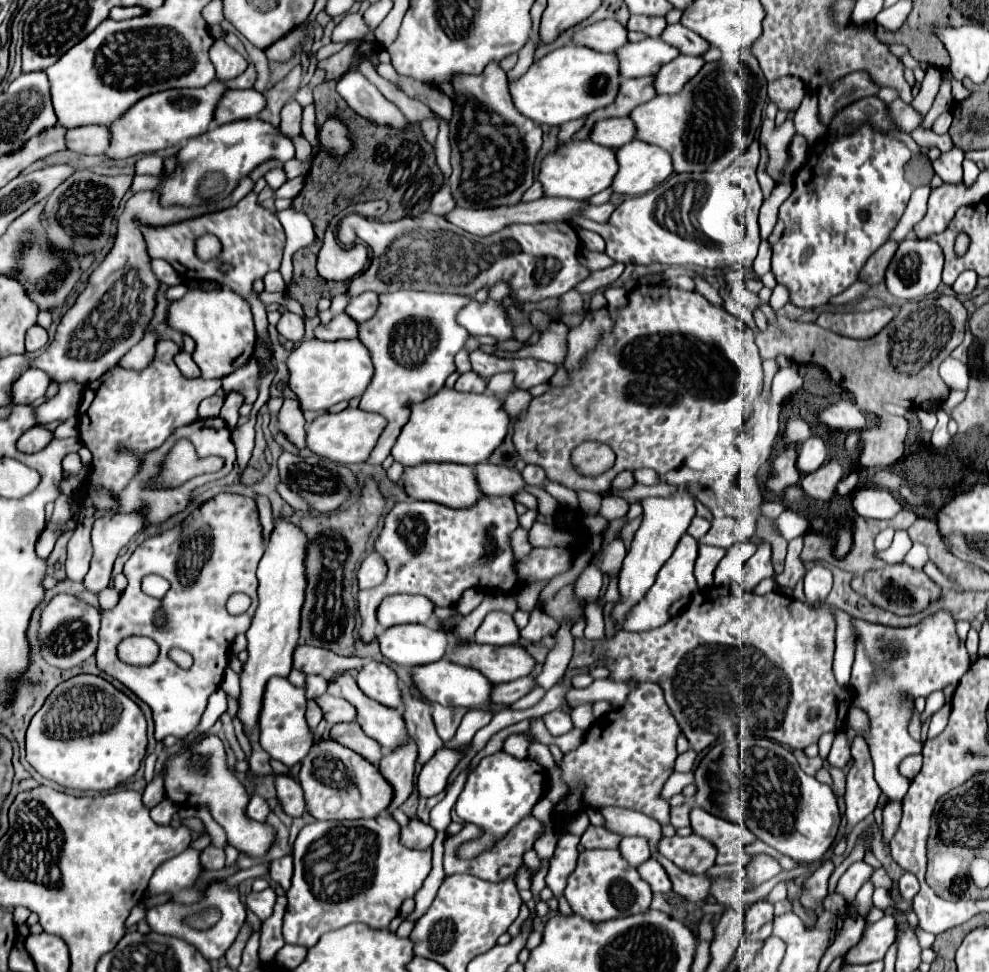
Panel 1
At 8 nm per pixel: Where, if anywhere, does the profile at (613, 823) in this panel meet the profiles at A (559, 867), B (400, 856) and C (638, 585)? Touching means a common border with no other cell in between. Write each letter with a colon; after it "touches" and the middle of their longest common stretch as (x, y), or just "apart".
A: apart
B: apart
C: apart

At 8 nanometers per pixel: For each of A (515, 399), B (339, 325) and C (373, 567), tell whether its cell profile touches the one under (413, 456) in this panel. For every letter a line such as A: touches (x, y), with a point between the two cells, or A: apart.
A: touches (505, 410)
B: apart
C: apart

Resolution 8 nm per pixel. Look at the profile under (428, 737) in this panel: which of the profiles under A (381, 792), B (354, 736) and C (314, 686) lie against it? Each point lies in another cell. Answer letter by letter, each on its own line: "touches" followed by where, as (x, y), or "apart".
A: apart
B: apart
C: apart

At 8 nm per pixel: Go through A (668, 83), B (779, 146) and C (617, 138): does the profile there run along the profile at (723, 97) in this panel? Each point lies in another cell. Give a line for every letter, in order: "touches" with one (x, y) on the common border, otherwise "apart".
A: touches (684, 86)
B: touches (759, 129)
C: touches (634, 125)

